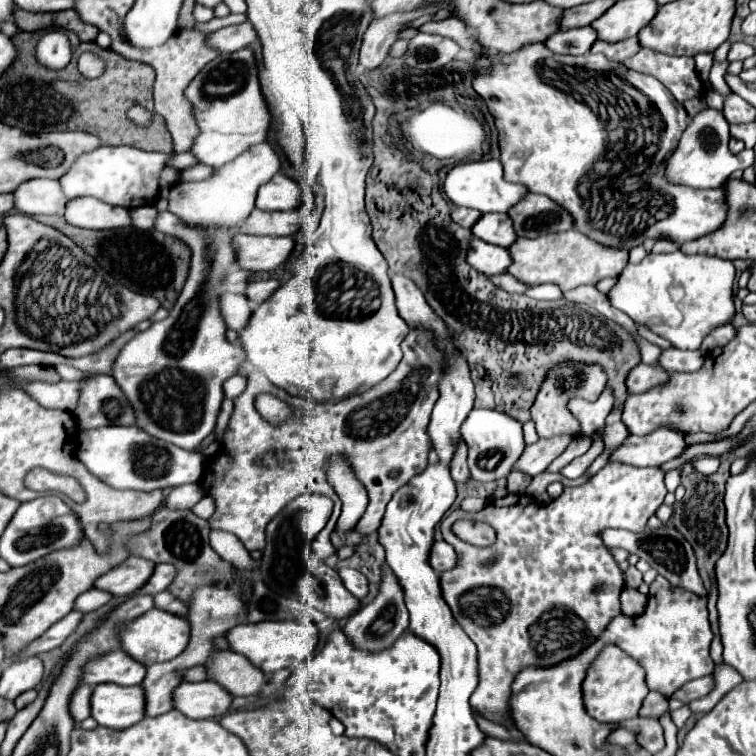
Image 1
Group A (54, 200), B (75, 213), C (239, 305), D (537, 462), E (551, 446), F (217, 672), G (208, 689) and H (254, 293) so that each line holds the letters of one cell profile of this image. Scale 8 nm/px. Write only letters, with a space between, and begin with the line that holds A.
A
B
C
D E
F
G
H

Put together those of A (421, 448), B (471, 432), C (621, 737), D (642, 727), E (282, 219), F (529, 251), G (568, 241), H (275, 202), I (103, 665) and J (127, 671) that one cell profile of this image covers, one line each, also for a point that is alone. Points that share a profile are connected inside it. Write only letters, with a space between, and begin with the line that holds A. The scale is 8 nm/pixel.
A
B
C
D
E
F G
H
I J

